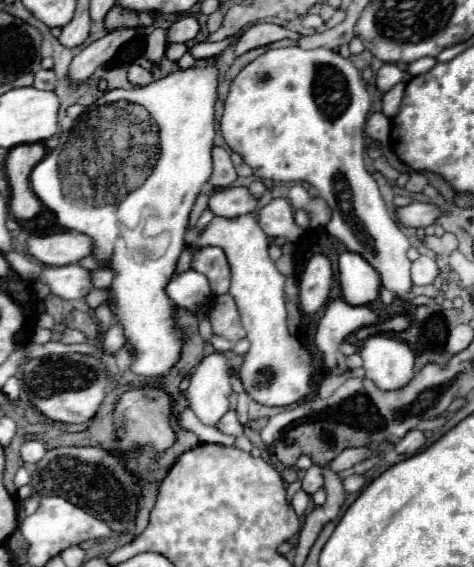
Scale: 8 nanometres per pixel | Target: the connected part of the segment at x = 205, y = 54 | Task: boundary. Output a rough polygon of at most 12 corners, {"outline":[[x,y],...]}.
{"outline":[[228,36],[220,42],[200,42],[190,48],[194,58],[220,56],[236,36]]}

